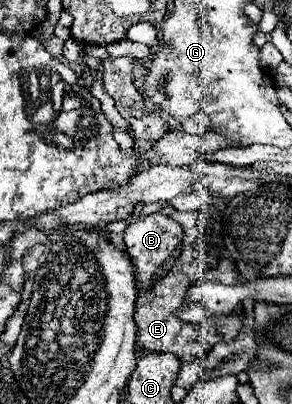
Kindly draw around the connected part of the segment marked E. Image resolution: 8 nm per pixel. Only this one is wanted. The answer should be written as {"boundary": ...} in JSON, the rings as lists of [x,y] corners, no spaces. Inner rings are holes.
{"boundary":[[[189,246],[181,250],[181,256],[173,262],[169,272],[163,278],[157,278],[153,284],[153,294],[155,298],[147,304],[139,304],[135,310],[135,322],[137,322],[137,342],[139,348],[143,350],[157,350],[157,352],[173,352],[177,354],[183,362],[191,362],[203,354],[207,354],[217,342],[233,342],[237,334],[243,328],[243,318],[245,314],[241,310],[231,312],[231,314],[217,314],[211,316],[203,324],[191,324],[183,322],[177,318],[177,310],[183,306],[187,298],[187,290],[197,284],[199,280],[217,280],[225,284],[237,284],[239,276],[235,274],[235,262],[231,258],[219,258],[215,268],[205,270],[205,256],[199,254],[193,260],[189,258]]]}

